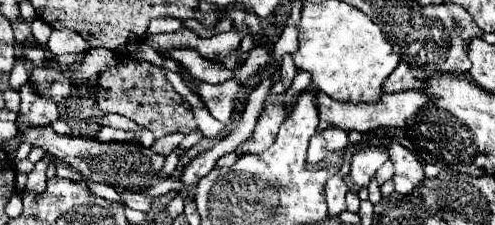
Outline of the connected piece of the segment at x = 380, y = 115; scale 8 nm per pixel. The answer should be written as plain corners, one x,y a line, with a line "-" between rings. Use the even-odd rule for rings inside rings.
401,91
401,93
383,93
383,97
379,97
377,103
341,103
341,101
333,101
331,97
327,97
325,93
317,93
315,95
319,101
319,129
325,127
339,127
345,131
359,131
359,133
373,133
379,129
397,129
403,127
407,117
413,117
427,101
429,97
423,91

